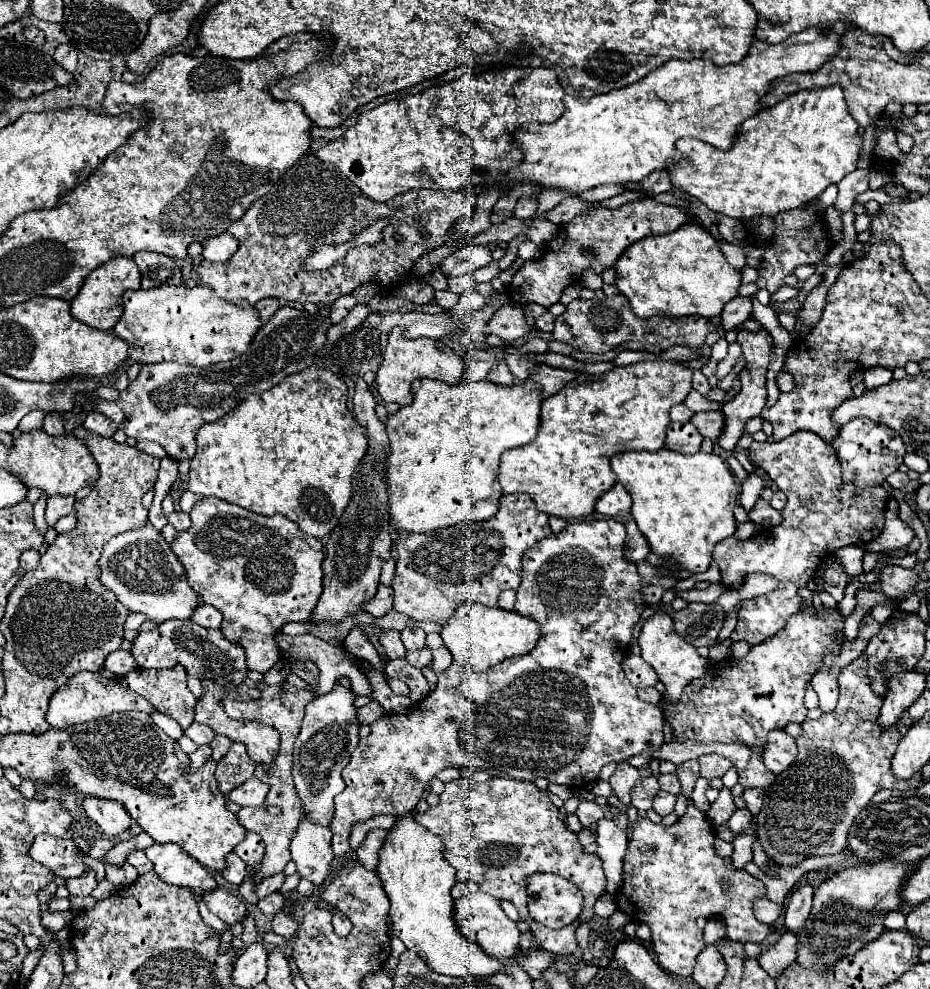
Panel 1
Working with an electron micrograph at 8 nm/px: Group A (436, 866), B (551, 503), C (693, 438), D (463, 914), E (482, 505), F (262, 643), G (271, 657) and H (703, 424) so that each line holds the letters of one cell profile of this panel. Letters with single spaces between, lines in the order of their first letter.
A
B
C
D
E
F G
H

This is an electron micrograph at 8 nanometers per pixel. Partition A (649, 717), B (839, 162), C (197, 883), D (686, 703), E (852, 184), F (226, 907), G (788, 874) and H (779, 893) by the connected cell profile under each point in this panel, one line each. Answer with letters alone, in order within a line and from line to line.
A
B
C
D
E
F
G H

